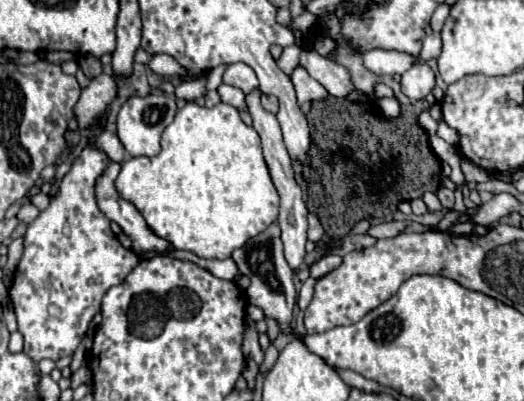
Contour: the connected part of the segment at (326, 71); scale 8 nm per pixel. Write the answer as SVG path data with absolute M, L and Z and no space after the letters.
M314 49L302 51L298 65L304 67L318 83L322 83L332 97L344 99L352 89L356 89L350 81L350 73L342 65L318 55Z

